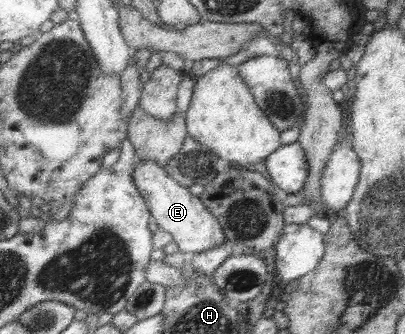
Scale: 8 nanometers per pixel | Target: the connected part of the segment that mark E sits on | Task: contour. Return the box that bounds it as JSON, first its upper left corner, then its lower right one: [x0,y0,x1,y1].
[130,159,226,257]

